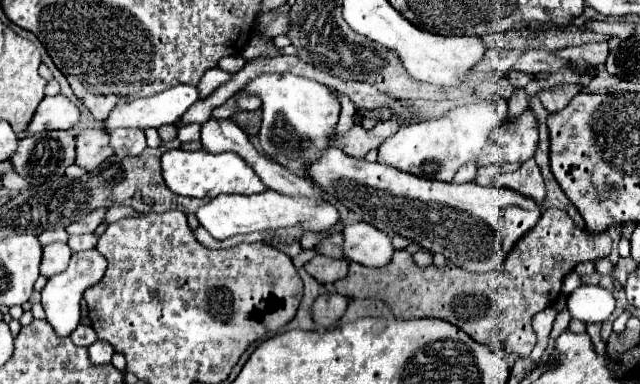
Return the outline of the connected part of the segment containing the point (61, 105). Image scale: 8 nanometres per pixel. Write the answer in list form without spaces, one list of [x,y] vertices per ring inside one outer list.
[[[65,95],[45,97],[35,111],[35,117],[31,119],[31,125],[27,127],[29,133],[41,133],[41,131],[53,131],[53,129],[73,129],[81,119],[81,113],[77,105],[67,99]]]

